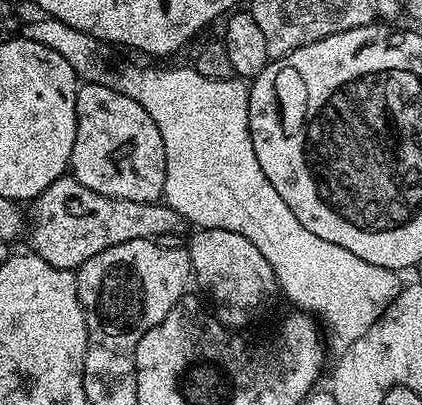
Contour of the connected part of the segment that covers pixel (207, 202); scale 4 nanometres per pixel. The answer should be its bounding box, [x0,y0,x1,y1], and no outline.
[21,18,401,354]

